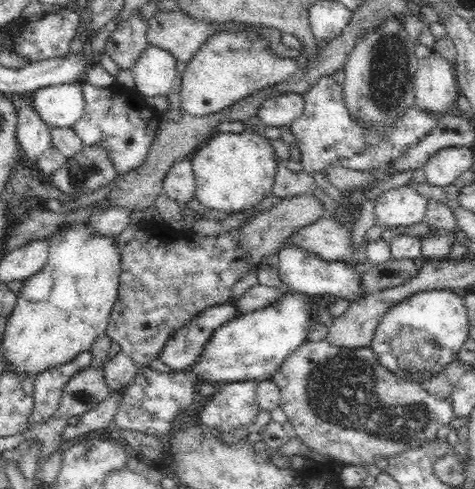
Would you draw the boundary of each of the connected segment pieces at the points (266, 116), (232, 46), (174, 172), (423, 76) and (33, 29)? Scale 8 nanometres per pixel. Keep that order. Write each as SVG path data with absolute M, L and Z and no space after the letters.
M284 93L266 98L260 104L256 116L267 126L289 127L304 112L302 93Z
M224 30L216 32L202 44L202 48L194 54L190 62L180 74L181 82L179 108L194 116L206 116L220 112L237 103L250 93L261 88L281 83L298 70L296 60L276 56L269 44L253 30Z
M190 158L175 162L164 177L163 189L167 197L178 202L181 207L194 199L195 188L194 169Z
M437 52L419 59L414 77L415 107L436 115L448 113L457 104L456 73Z
M70 7L46 9L39 20L25 25L14 40L12 50L30 63L68 56L70 41L76 34L81 35L80 26L79 13Z

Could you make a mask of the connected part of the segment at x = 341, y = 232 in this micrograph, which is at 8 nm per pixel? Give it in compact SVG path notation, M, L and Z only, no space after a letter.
M324 215L294 232L281 248L294 245L328 262L349 262L358 246L350 238L350 230L340 225L332 216Z

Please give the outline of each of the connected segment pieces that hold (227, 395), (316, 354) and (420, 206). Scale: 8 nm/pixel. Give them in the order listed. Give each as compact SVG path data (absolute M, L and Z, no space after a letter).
M233 381L218 389L201 412L201 422L217 432L230 432L240 426L248 426L260 414L256 403L257 381Z
M327 340L320 342L307 341L295 351L289 358L286 358L285 364L274 374L270 379L280 388L281 402L280 407L286 413L287 420L292 424L295 429L296 436L309 448L311 452L318 452L318 454L326 455L331 462L341 462L344 465L352 466L366 466L374 465L378 458L388 458L397 455L399 452L416 448L426 441L436 437L436 432L440 426L448 425L454 417L453 407L449 399L443 400L442 398L435 397L421 387L418 382L412 382L406 379L398 379L388 368L385 368L378 358L375 356L371 346L364 348L339 348L335 344L330 344Z
M403 185L379 194L375 203L376 226L412 226L425 220L426 202L415 189Z

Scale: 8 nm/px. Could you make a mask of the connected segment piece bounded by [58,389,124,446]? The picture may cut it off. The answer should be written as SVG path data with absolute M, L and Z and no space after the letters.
M112 390L108 394L108 398L102 400L96 408L92 408L86 413L79 415L79 421L76 426L68 423L63 428L62 436L58 440L58 446L60 446L62 440L70 442L76 436L84 436L84 434L88 434L92 430L98 433L101 430L108 432L109 425L114 422L114 416L118 413L120 404L122 403L123 390L116 390L116 392Z

